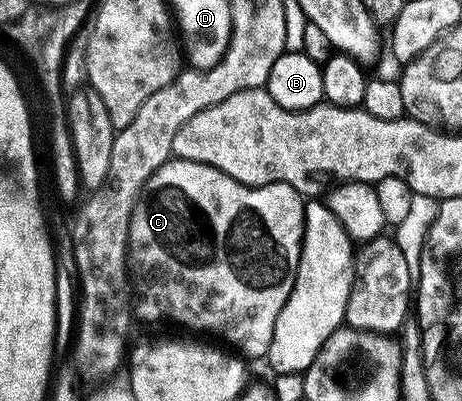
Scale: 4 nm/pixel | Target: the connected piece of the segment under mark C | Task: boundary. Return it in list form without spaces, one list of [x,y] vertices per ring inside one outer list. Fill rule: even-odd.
[[[173,158],[161,165],[147,180],[140,198],[133,206],[133,215],[129,218],[129,257],[131,282],[135,294],[141,299],[135,302],[135,314],[145,322],[157,322],[160,318],[170,318],[189,330],[206,330],[209,334],[218,334],[225,342],[234,346],[238,355],[249,358],[264,359],[271,348],[271,340],[275,336],[275,320],[279,320],[279,312],[283,312],[283,304],[287,304],[287,296],[291,296],[291,288],[295,284],[297,265],[301,259],[301,237],[305,234],[305,204],[301,198],[302,191],[286,182],[276,182],[266,186],[245,186],[236,182],[231,176],[219,172],[219,168],[211,168],[207,164],[199,164],[191,160]]]

